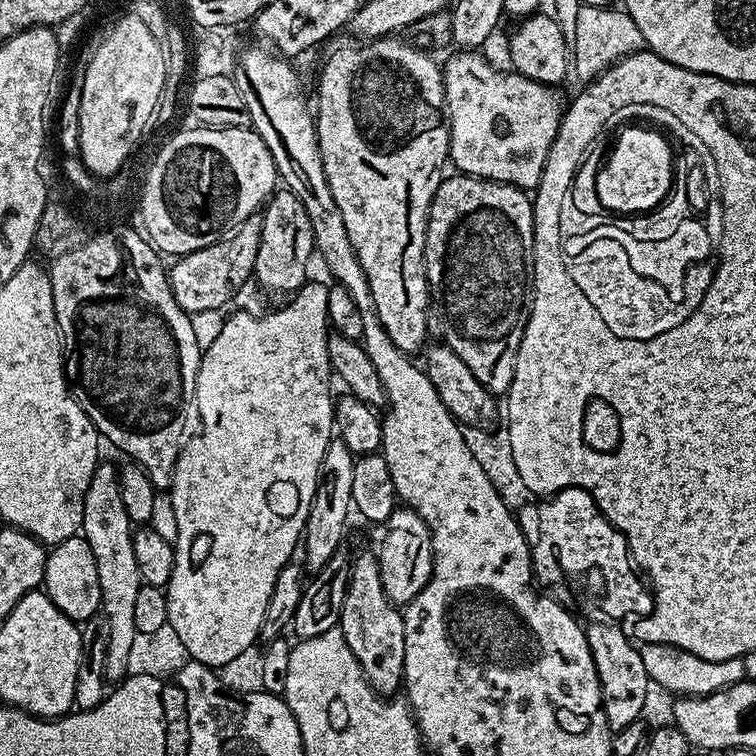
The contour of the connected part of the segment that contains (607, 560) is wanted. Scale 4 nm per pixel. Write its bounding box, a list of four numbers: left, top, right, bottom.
[531,488,652,618]

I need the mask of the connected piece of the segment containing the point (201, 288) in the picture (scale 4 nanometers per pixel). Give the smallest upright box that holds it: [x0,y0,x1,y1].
[168,215,263,314]

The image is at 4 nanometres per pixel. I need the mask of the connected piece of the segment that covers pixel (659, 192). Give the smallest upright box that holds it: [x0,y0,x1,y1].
[596,126,674,215]

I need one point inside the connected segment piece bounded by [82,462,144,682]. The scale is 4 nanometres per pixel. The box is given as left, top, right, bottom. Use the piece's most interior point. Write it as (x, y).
(107, 528)

